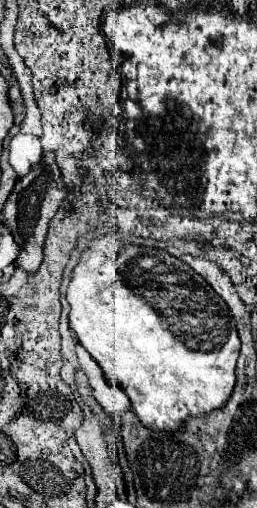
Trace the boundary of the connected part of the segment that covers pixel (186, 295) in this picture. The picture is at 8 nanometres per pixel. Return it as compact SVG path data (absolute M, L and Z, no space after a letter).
M104 233L100 237L96 237L78 257L78 263L72 271L72 281L68 285L68 291L66 291L66 301L70 303L70 327L72 331L78 335L78 341L80 345L92 355L92 359L102 367L106 379L112 383L112 381L118 381L118 385L122 387L122 391L130 397L130 403L132 403L132 411L138 415L138 419L146 425L146 427L152 427L152 429L158 429L158 431L178 431L186 417L188 415L202 415L202 413L208 413L208 411L214 411L214 409L220 409L220 405L224 405L234 389L234 383L236 383L236 375L234 375L234 367L236 367L236 359L240 355L240 339L238 339L238 333L236 333L236 325L234 325L234 319L228 311L228 305L212 291L212 287L188 265L184 263L182 259L170 255L168 251L164 249L158 249L158 247L142 247L142 245L126 245L126 243L120 243L116 239L116 235L112 233Z

